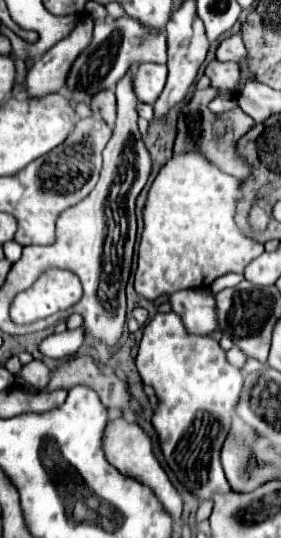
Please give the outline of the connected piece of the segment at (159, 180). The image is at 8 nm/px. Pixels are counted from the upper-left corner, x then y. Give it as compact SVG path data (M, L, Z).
M178 154L170 158L158 176L154 178L148 200L144 206L144 232L138 246L138 268L134 274L134 290L146 300L156 300L162 294L172 294L176 290L186 288L208 288L216 278L238 272L242 274L250 260L258 258L264 252L260 242L254 242L240 234L234 222L238 180L220 172L214 164L210 164L202 154Z

